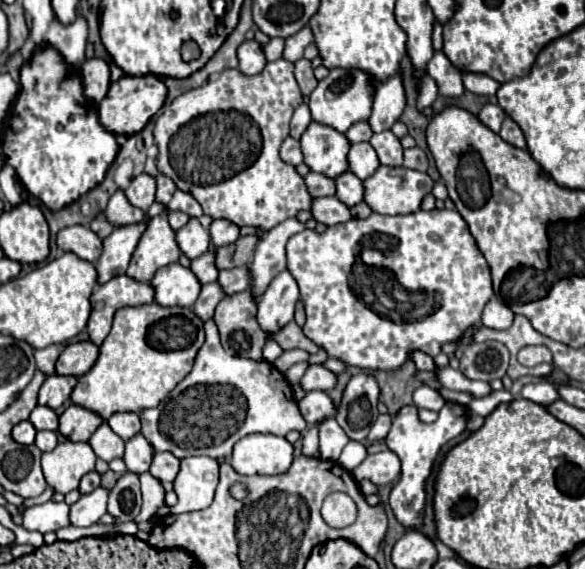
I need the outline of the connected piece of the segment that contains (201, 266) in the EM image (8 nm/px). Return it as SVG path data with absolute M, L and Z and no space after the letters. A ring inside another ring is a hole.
M208 249L204 255L196 257L190 265L190 269L194 271L194 275L200 279L200 283L212 283L218 277L218 269L216 269L216 253L212 249Z

